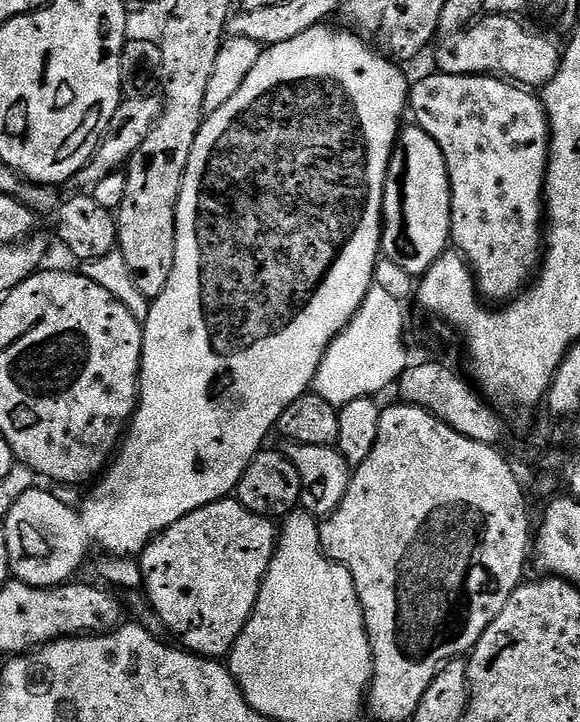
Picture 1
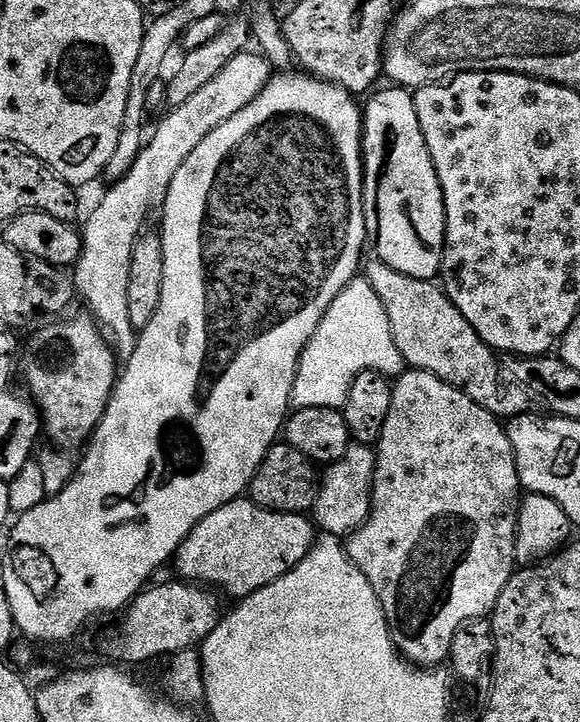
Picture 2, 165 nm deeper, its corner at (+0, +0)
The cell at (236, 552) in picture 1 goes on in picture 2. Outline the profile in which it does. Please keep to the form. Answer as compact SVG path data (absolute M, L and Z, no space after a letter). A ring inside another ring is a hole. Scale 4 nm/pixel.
M251 498L232 500L226 506L214 510L214 514L202 518L202 522L198 522L194 530L190 530L190 534L176 551L174 568L179 575L180 572L184 575L181 577L185 581L211 586L221 593L229 592L235 598L243 598L294 570L294 566L298 566L302 558L306 558L306 554L316 543L317 535L318 529L307 515L298 512L271 512L255 504Z

